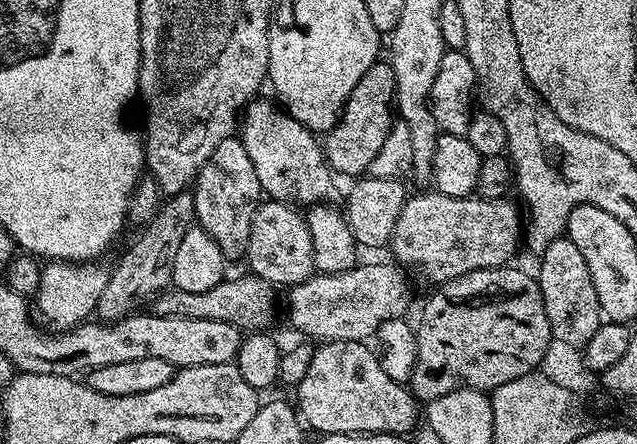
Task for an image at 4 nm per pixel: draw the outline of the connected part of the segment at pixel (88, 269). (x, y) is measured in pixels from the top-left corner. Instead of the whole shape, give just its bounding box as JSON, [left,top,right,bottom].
[33,260,112,330]

